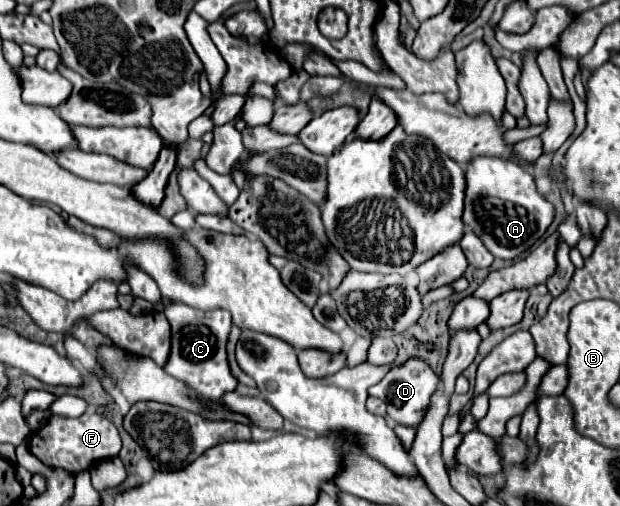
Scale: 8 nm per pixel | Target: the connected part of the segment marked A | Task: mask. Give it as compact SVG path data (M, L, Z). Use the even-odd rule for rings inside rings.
M475 157L467 165L465 181L463 223L499 259L515 259L529 251L553 221L553 205L537 193L533 175L515 159Z

